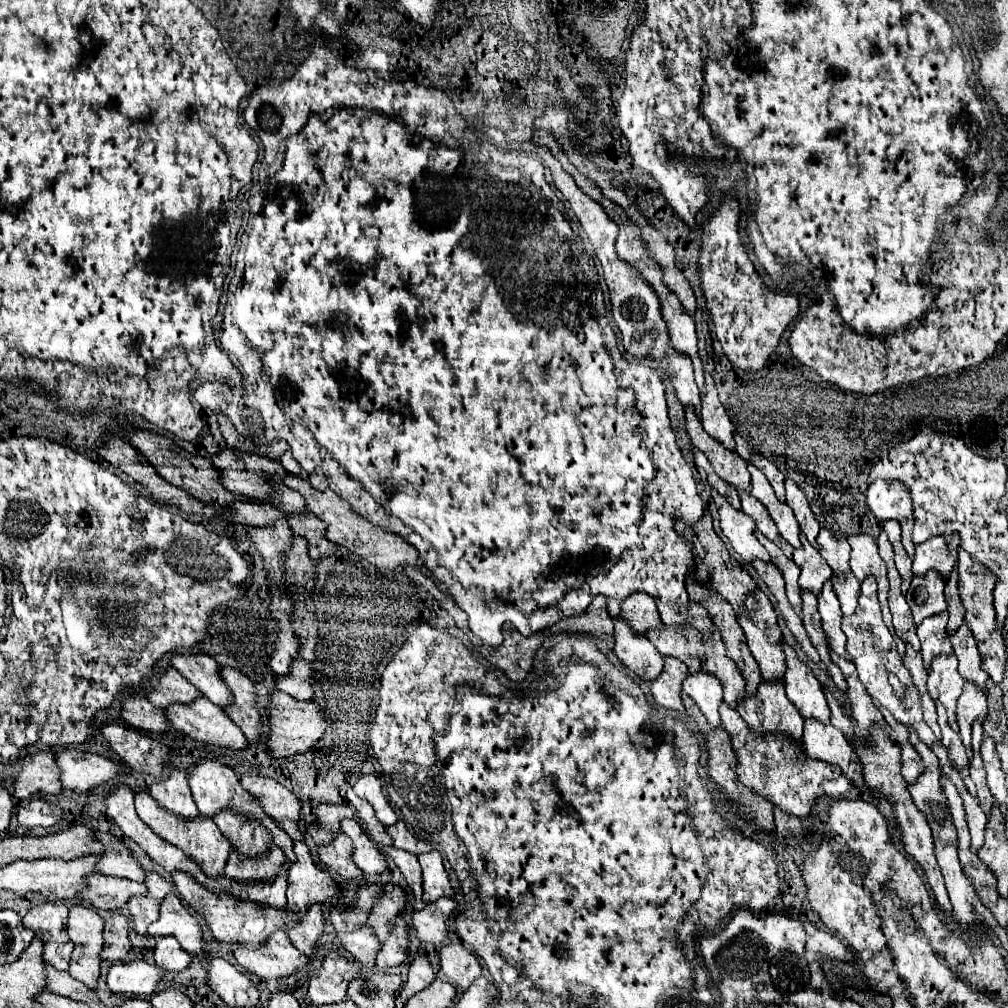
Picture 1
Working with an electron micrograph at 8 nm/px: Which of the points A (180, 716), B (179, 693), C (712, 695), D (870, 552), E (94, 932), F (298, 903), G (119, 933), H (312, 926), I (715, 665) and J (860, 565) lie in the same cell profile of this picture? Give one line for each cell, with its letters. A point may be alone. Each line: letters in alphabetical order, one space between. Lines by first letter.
A
B
C
D J
E
F
G
H
I

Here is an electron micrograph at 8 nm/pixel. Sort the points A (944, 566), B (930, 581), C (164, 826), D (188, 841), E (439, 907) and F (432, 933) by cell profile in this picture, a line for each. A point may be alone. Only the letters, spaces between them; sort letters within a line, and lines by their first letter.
A
B
C D
E F

